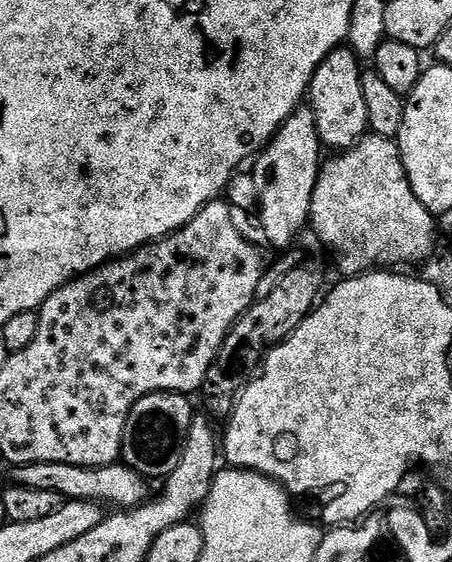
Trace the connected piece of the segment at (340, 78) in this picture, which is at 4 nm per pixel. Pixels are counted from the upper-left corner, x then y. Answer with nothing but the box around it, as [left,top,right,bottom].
[306,46,369,152]

